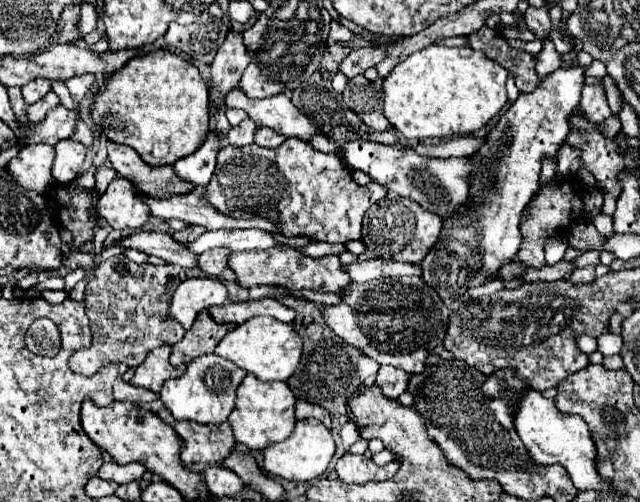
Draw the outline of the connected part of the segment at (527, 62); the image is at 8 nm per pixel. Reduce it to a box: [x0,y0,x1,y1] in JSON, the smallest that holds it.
[466,25,540,93]

